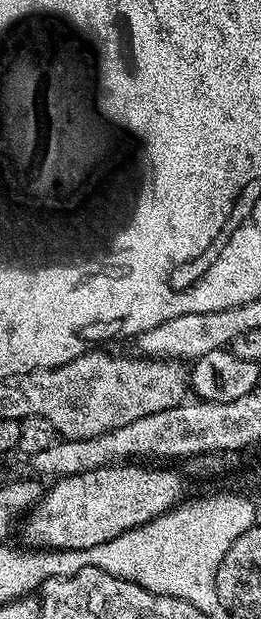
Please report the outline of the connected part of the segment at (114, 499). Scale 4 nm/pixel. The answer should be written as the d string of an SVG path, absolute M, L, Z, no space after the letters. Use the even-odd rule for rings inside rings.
M126 461L51 482L51 487L43 490L38 506L21 520L20 535L22 531L26 542L23 544L30 549L47 551L92 549L160 517L182 502L187 494L186 479L178 471L179 476L166 467L137 467L136 464Z

